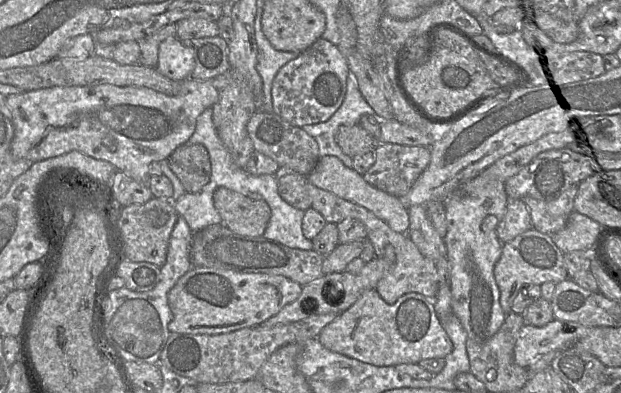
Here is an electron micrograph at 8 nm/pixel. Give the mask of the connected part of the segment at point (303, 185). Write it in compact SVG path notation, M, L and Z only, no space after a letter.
M280 167L274 176L278 184L278 193L284 201L303 211L311 208L306 176L284 167Z

